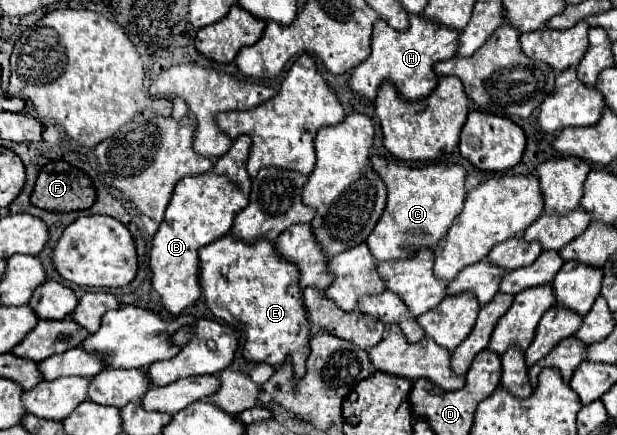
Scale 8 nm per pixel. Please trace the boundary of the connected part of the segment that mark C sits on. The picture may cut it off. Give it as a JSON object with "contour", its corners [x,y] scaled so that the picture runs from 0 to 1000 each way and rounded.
{"contour":[[[614,356],[601,361],[608,393],[627,425],[627,476],[601,531],[595,563],[611,605],[669,591],[682,568],[708,568],[728,531],[734,503],[747,490],[754,462],[754,389],[741,375],[699,375],[663,384],[656,375],[627,370]]]}

